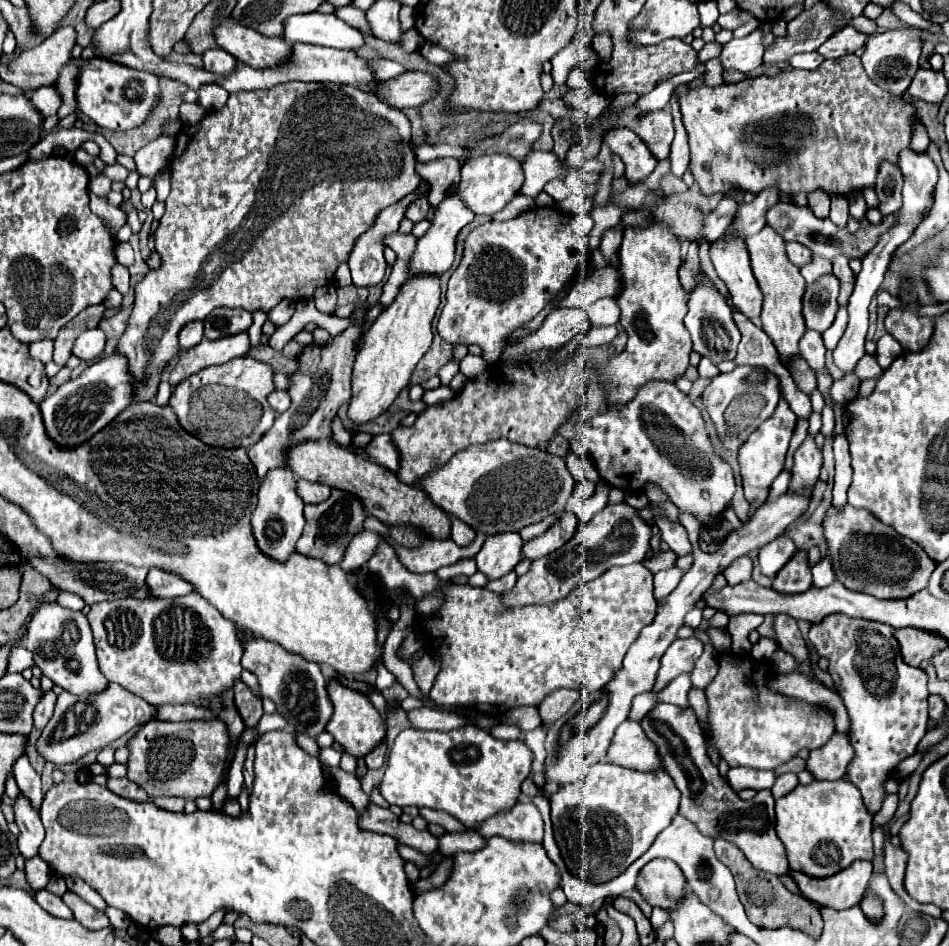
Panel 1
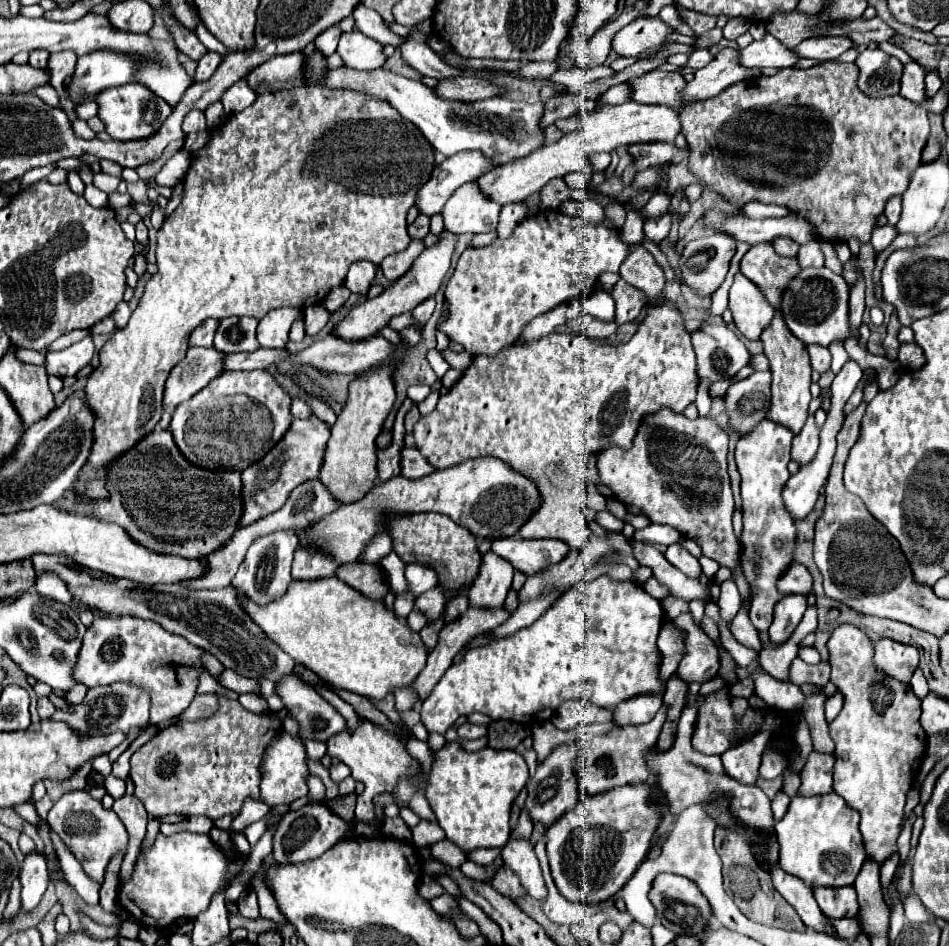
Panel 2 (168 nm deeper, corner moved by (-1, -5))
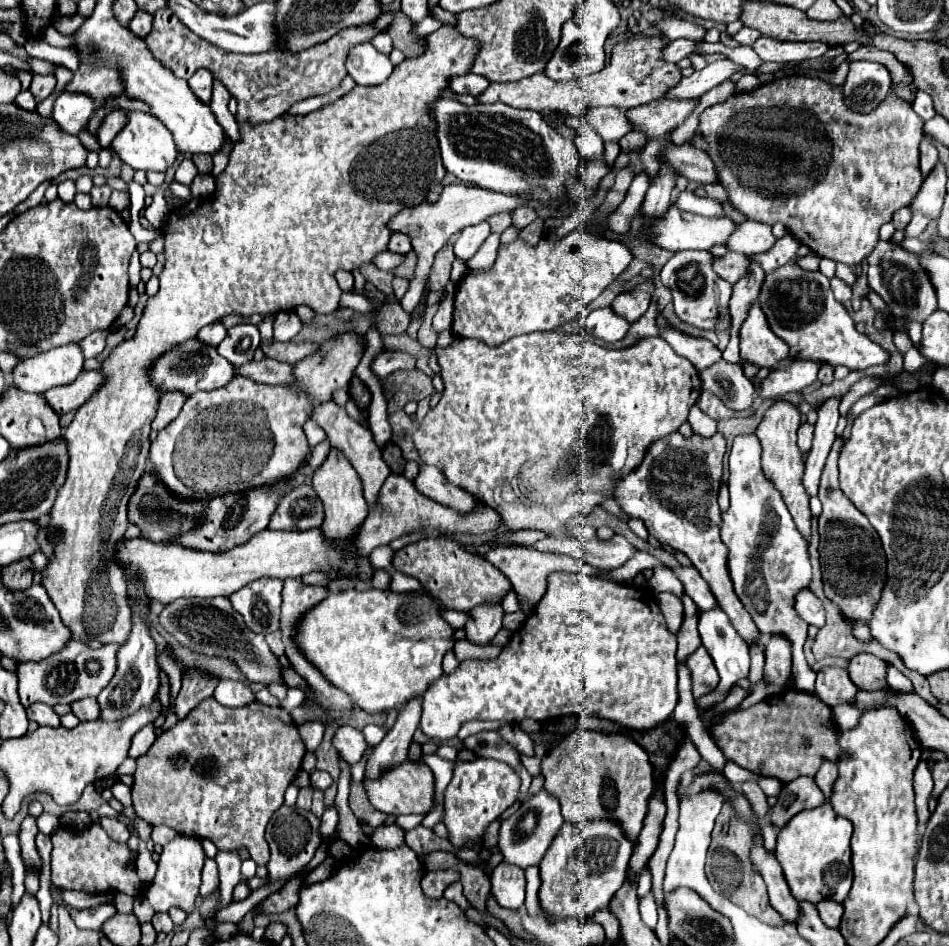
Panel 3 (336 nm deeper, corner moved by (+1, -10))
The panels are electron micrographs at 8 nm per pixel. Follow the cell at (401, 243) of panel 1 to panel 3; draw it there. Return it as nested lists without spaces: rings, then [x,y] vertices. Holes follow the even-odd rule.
[[[443,25],[439,31],[427,35],[427,49],[423,55],[413,57],[413,59],[405,59],[401,65],[397,65],[391,73],[391,77],[381,83],[381,87],[361,87],[357,85],[351,93],[347,93],[345,97],[341,97],[339,101],[313,111],[309,115],[297,115],[297,117],[289,117],[289,115],[281,115],[273,121],[261,123],[261,125],[241,125],[239,133],[241,133],[241,143],[233,145],[233,151],[229,155],[229,163],[223,171],[223,175],[217,179],[217,193],[213,195],[213,201],[209,203],[209,199],[203,201],[189,201],[185,205],[175,207],[169,217],[167,223],[163,227],[163,235],[165,235],[165,267],[159,275],[159,293],[155,297],[151,297],[147,301],[147,307],[143,311],[143,317],[137,325],[137,333],[133,339],[123,341],[119,347],[113,349],[113,353],[103,361],[103,371],[105,375],[109,375],[109,383],[105,383],[105,387],[101,387],[101,391],[97,391],[97,395],[93,395],[93,399],[89,403],[85,403],[85,407],[81,407],[71,425],[63,431],[63,439],[67,443],[67,455],[69,455],[69,469],[67,469],[67,479],[63,483],[63,487],[57,493],[57,499],[51,507],[51,521],[49,521],[49,541],[53,543],[53,559],[49,559],[49,565],[41,571],[41,585],[45,587],[47,595],[51,597],[53,605],[57,607],[63,625],[71,631],[71,639],[73,641],[81,641],[81,643],[89,643],[89,641],[101,641],[101,643],[125,643],[127,635],[129,635],[129,615],[131,609],[127,605],[127,581],[125,581],[125,573],[121,569],[121,563],[115,559],[117,553],[117,545],[125,535],[127,529],[127,503],[131,499],[131,495],[137,489],[137,483],[141,479],[141,475],[147,471],[147,453],[149,453],[149,433],[151,433],[151,421],[153,415],[157,413],[157,403],[159,403],[159,391],[153,387],[151,381],[151,365],[153,361],[163,355],[165,351],[169,351],[173,345],[197,337],[199,329],[219,321],[225,315],[231,313],[239,313],[239,315],[253,315],[253,313],[279,313],[279,311],[287,311],[287,309],[295,309],[299,305],[307,305],[311,307],[317,315],[319,313],[331,313],[337,309],[339,305],[339,285],[335,281],[335,271],[337,269],[345,269],[351,271],[355,265],[361,267],[363,263],[371,263],[371,259],[387,249],[391,231],[385,227],[385,223],[393,217],[395,211],[403,209],[403,207],[413,207],[417,203],[423,203],[429,189],[439,183],[445,175],[445,167],[441,163],[441,155],[439,155],[439,141],[437,141],[437,123],[431,117],[431,103],[435,103],[441,93],[449,87],[451,77],[457,75],[465,75],[471,71],[475,55],[479,53],[479,41],[477,39],[467,39],[463,37],[455,27],[451,25]]]

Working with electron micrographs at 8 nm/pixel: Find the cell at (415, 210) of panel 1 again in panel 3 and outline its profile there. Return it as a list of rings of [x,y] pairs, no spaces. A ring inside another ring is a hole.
[[[391,235],[389,239],[389,247],[387,247],[391,253],[399,253],[399,255],[405,255],[409,253],[413,247],[409,243],[409,239],[405,239],[405,235]]]

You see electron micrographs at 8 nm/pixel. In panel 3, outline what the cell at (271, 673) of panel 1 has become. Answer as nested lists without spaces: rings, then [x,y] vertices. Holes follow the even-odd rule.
[[[341,725],[335,733],[335,739],[333,739],[333,745],[337,747],[341,759],[347,763],[347,765],[355,765],[361,761],[361,757],[365,755],[365,751],[369,749],[363,733],[351,725]]]

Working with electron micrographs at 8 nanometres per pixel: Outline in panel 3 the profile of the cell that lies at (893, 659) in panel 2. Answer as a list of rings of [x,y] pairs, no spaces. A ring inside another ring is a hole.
[[[859,653],[855,655],[849,665],[847,673],[851,681],[863,689],[863,691],[879,691],[885,687],[885,673],[887,673],[887,663],[875,655]]]

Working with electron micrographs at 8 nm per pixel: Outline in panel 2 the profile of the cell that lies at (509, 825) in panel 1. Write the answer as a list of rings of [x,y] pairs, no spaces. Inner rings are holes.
[[[511,838],[501,850],[501,858],[511,870],[515,870],[515,874],[519,874],[519,880],[529,896],[537,900],[547,898],[545,880],[531,838]]]

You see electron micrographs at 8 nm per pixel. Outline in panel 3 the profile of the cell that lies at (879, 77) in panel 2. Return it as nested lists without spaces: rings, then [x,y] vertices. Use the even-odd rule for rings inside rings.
[[[857,61],[857,63],[849,65],[849,75],[843,83],[843,99],[851,111],[871,113],[873,109],[877,109],[883,103],[883,99],[889,93],[891,93],[891,77],[889,77],[889,71],[885,69],[885,65],[873,63],[873,61]]]

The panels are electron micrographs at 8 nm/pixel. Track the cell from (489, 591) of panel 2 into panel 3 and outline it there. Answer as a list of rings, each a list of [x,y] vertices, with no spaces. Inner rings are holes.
[[[481,605],[469,613],[465,625],[465,639],[475,645],[491,645],[493,637],[501,629],[503,609],[501,605]]]

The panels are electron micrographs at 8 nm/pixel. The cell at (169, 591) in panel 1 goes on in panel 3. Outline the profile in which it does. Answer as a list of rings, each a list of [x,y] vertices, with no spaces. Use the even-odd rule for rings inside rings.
[[[299,485],[297,489],[285,493],[279,499],[275,513],[271,515],[269,529],[275,531],[307,531],[321,527],[323,523],[323,503],[309,485]]]

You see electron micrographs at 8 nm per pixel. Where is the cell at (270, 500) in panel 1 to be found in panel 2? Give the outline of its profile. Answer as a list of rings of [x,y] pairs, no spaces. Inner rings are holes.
[[[295,528],[277,530],[273,534],[265,534],[265,536],[255,538],[231,584],[235,588],[241,588],[253,602],[267,604],[267,602],[275,600],[279,594],[283,594],[283,590],[287,590],[289,582],[293,580],[291,578],[291,564],[293,564],[293,554],[295,554],[297,544],[299,544],[299,532]]]

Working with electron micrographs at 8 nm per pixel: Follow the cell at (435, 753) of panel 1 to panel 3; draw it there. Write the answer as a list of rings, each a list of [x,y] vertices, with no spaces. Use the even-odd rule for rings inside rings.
[[[495,759],[459,761],[453,771],[453,779],[445,789],[445,815],[443,821],[449,829],[449,841],[461,849],[467,839],[483,839],[487,825],[511,807],[519,797],[521,779],[517,771]]]

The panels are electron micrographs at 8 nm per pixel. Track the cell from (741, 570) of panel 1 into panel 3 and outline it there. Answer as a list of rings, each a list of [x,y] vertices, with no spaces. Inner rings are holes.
[[[717,607],[717,611],[701,613],[701,617],[699,617],[699,635],[701,635],[703,647],[709,651],[711,659],[713,659],[717,671],[719,671],[719,677],[721,677],[717,689],[709,697],[719,697],[723,701],[727,689],[731,689],[733,685],[737,685],[739,681],[743,681],[743,679],[749,677],[749,667],[751,667],[749,647],[737,635],[737,631],[733,631],[733,625],[729,623],[729,619],[725,619],[725,613],[721,611],[721,607]]]

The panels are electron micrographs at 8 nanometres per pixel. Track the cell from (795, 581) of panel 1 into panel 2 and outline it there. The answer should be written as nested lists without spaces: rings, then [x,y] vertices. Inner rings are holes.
[[[785,594],[775,604],[775,618],[769,628],[769,638],[777,644],[789,640],[789,636],[801,622],[805,610],[807,610],[807,598],[803,594]]]

